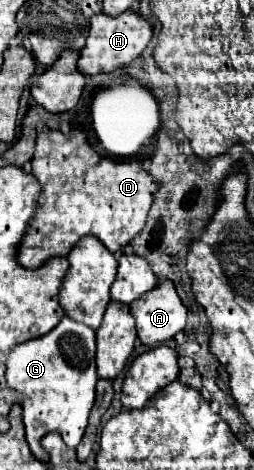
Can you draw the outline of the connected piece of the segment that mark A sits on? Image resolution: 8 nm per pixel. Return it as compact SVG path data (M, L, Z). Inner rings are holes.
M161 280L149 294L137 298L131 304L131 314L137 320L137 336L145 346L171 340L187 322L187 306L169 280Z

